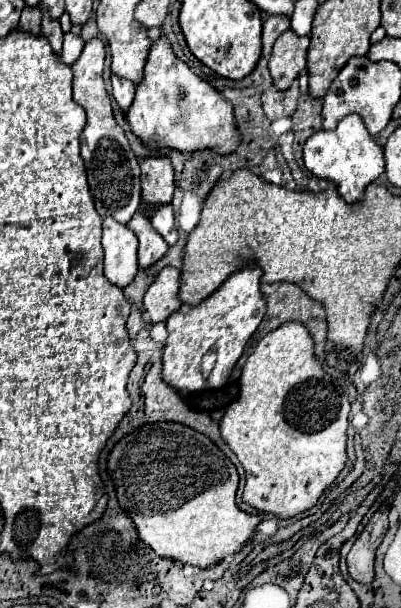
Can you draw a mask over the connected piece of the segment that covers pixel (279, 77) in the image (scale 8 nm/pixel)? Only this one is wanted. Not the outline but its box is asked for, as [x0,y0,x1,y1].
[269,30,309,90]

